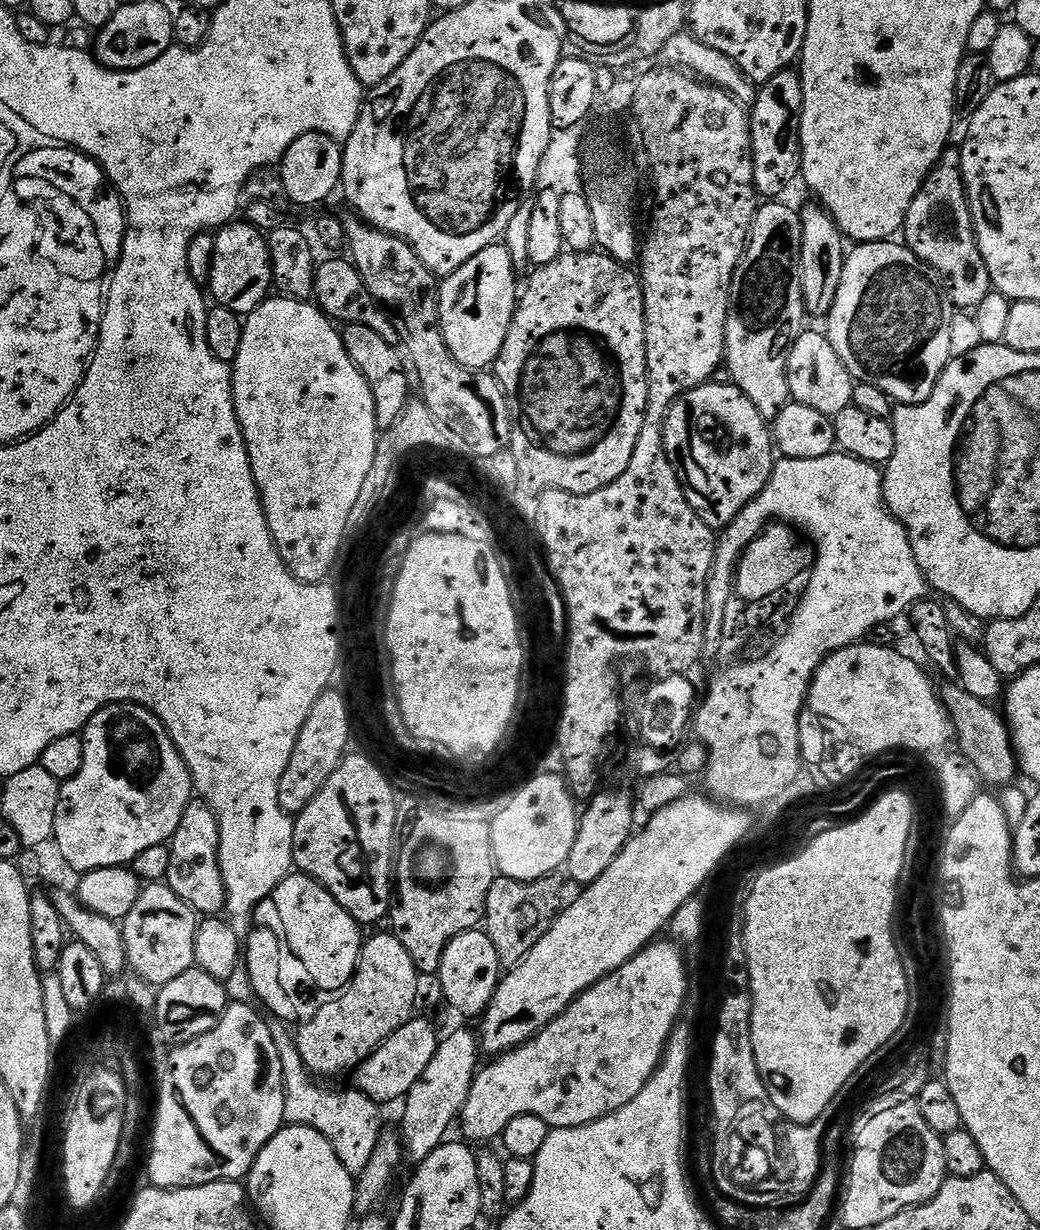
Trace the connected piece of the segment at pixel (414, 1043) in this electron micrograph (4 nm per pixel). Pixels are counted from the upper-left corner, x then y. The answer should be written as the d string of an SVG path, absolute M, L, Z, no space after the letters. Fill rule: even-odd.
M413 1018L404 1023L397 1032L390 1034L382 1046L378 1046L369 1056L355 1069L355 1091L366 1094L375 1104L387 1106L391 1100L403 1101L408 1091L422 1078L426 1066L430 1066L430 1058L438 1050L441 1037L436 1036L436 1028L428 1020Z

